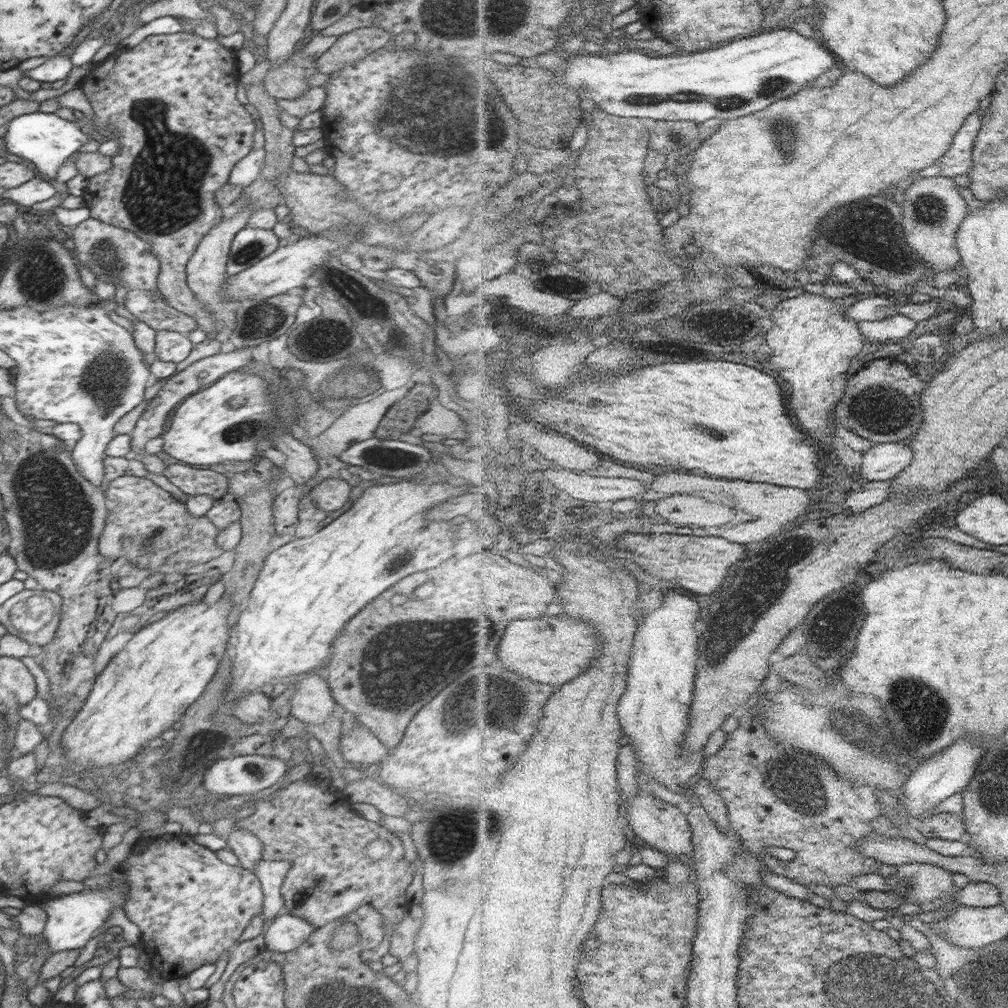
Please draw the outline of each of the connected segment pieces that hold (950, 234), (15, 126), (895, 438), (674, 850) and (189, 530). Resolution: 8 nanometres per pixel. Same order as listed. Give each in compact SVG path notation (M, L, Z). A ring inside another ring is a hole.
M920 174L911 181L912 186L906 196L906 216L903 222L907 230L907 239L929 269L936 273L955 270L962 261L956 244L957 233L968 217L968 205L952 178L928 178Z
M34 112L24 114L12 120L1 132L8 152L25 158L36 165L40 173L48 176L51 181L56 181L58 168L62 166L64 160L74 152L84 151L93 147L97 141L95 135L82 132L76 122L68 122L60 118L55 113L44 114L44 112Z
M893 357L876 359L865 364L849 380L849 387L844 398L837 404L835 412L837 421L845 423L863 438L879 443L891 443L911 439L916 435L924 421L923 404L921 396L927 389L928 377L925 377L919 367L908 365Z
M641 792L638 798L633 798L629 802L622 800L622 812L626 814L635 834L639 835L650 845L669 853L673 858L683 859L685 862L693 863L695 846L693 841L693 830L688 820L688 815L684 814L678 805L666 802L655 797L654 794Z
M119 476L109 482L105 496L114 502L114 508L109 511L106 518L106 526L101 534L97 551L110 561L125 558L128 563L140 569L168 575L174 572L184 573L186 569L206 564L226 552L222 546L218 547L216 544L216 538L221 530L218 530L210 519L206 516L194 518L188 513L184 503L177 501L170 492L162 489L147 477Z

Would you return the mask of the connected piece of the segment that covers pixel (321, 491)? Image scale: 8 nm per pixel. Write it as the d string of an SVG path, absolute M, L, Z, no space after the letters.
M341 478L325 479L311 489L312 504L327 513L344 509L344 504L350 502L349 498L352 497L350 496L351 482Z

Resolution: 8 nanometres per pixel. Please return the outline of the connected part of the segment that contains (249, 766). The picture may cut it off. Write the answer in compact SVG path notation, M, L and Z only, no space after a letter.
M226 754L205 770L201 786L213 795L256 794L264 788L270 788L273 784L281 782L289 768L289 762L280 757Z

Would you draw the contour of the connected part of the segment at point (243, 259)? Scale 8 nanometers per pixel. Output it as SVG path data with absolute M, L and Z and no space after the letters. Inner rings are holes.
M245 226L231 242L227 276L234 276L260 262L265 256L272 254L279 247L278 244L279 238L274 231Z

